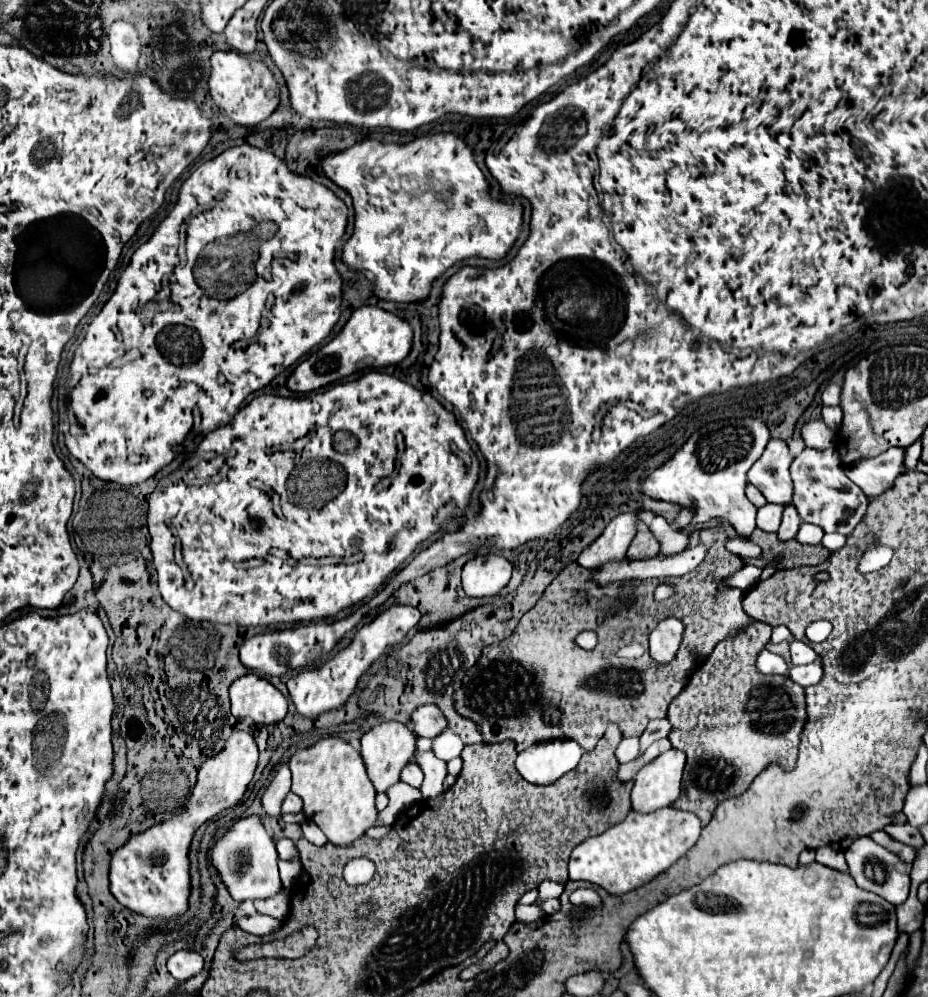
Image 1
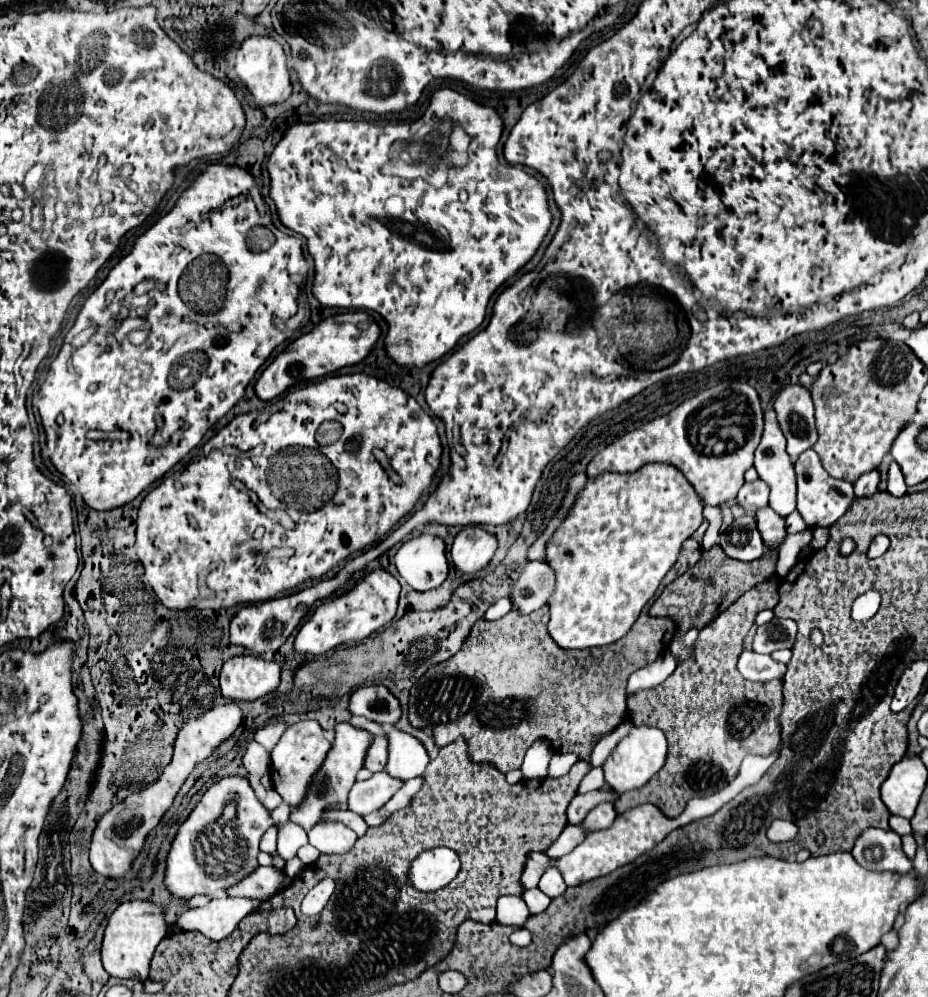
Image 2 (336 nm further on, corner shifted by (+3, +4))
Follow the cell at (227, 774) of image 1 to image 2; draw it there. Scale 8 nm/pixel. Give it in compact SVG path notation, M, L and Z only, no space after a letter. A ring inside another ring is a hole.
M223 704L207 710L203 716L189 720L175 740L175 752L171 764L163 770L163 774L147 786L145 790L131 794L121 804L115 804L99 822L93 832L91 840L91 866L95 872L107 878L121 878L131 870L131 862L137 858L137 854L143 850L143 844L149 836L149 830L155 830L163 818L163 814L173 806L177 792L181 790L183 782L189 778L189 774L205 762L225 740L233 736L233 732L241 726L243 716L237 704Z

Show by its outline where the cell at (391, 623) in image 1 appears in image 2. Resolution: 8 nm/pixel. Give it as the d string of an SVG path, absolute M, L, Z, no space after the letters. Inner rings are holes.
M385 570L371 572L365 580L357 582L347 594L321 604L313 612L313 616L301 626L299 634L295 636L295 650L299 654L321 656L339 644L351 644L369 638L373 632L377 632L379 628L383 628L393 620L397 612L399 592L401 584L389 572Z

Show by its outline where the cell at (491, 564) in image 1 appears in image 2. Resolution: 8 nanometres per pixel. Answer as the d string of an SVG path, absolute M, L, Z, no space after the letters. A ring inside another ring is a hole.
M467 526L455 536L451 558L461 572L475 574L491 562L495 550L497 550L497 538L491 532L479 526Z

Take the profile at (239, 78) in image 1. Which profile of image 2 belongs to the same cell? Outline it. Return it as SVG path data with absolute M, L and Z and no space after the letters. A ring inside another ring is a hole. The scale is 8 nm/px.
M251 36L247 38L241 48L237 50L237 60L235 60L235 72L239 80L245 84L245 88L253 94L255 102L259 106L271 106L285 102L291 96L291 80L289 80L289 70L285 62L285 52L279 42L267 36Z

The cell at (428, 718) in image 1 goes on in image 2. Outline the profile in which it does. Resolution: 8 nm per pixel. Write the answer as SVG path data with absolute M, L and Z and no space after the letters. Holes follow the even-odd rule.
M383 684L359 688L349 702L349 710L379 724L395 724L401 718L399 700Z

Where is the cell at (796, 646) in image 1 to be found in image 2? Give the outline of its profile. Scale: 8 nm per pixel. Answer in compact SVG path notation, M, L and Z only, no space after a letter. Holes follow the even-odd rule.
M773 618L771 622L767 622L767 626L757 628L753 650L759 654L773 654L775 650L793 648L795 636L797 636L797 624L793 620Z

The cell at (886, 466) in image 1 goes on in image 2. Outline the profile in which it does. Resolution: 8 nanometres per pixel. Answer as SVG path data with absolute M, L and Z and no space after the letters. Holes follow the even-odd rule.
M879 470L867 472L867 476L861 476L855 482L855 494L857 496L873 496L879 490L879 484L881 484L881 472Z

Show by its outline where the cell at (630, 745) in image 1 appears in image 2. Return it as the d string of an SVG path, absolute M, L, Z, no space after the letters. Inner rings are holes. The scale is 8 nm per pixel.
M597 766L597 768L593 768L593 772L591 774L587 774L585 778L583 778L583 782L579 784L579 794L583 794L583 792L589 792L589 790L597 790L597 788L603 788L605 786L605 772L603 772L603 766Z

